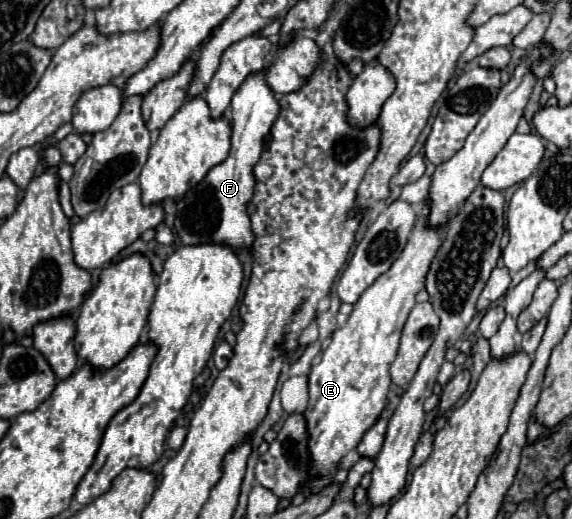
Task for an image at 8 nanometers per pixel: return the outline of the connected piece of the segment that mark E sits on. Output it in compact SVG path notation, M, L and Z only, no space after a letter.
M426 200L398 260L358 298L348 322L334 330L328 348L322 352L322 360L312 366L310 402L304 412L310 432L308 446L312 452L312 468L316 468L316 480L310 484L312 492L320 492L320 488L330 484L340 458L358 446L364 432L386 408L386 394L390 388L388 368L396 358L404 322L416 306L416 294L426 284L426 274L446 232L446 224L432 226L428 218L430 202Z

